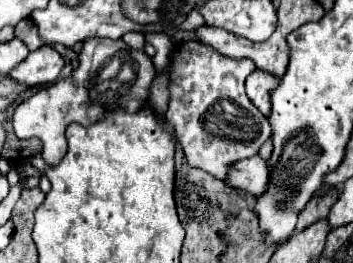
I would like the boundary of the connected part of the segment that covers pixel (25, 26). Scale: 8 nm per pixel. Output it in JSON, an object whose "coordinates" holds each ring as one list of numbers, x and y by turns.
{"coordinates":[[24,19,16,25,16,37,24,41,30,51,36,51,42,45,42,41,38,39,38,29,34,27,34,23,30,23,30,19]]}

